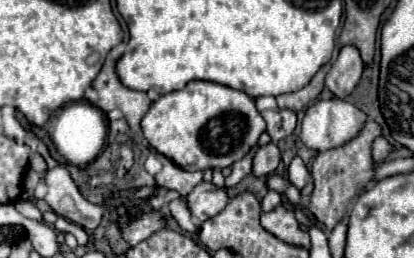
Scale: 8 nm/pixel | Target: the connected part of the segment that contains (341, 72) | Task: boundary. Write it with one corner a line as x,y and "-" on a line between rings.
342,47
336,63
332,65
332,69
326,75
326,87
336,97
344,99
358,85
362,69
364,69
364,65
358,55
358,49
356,47

